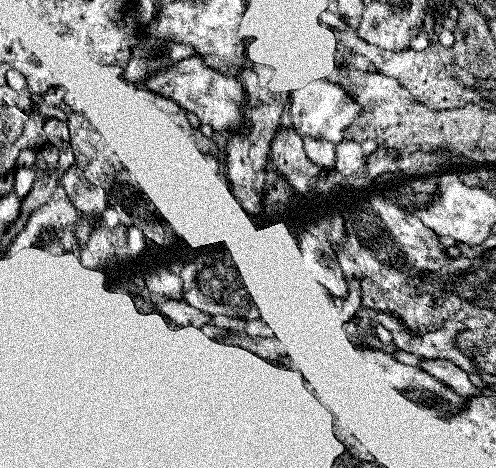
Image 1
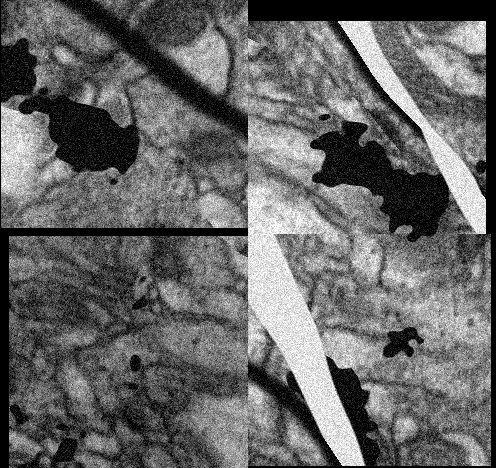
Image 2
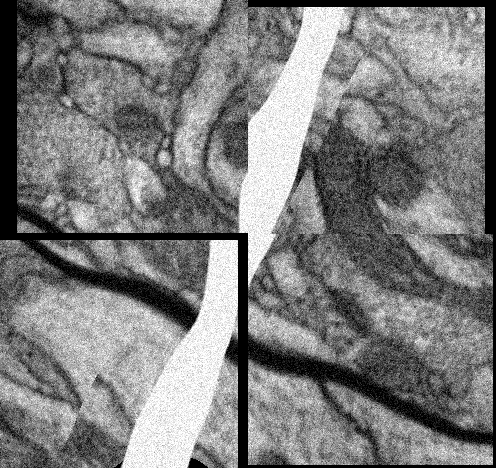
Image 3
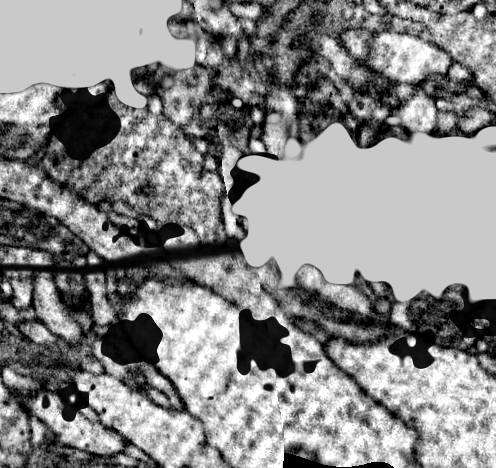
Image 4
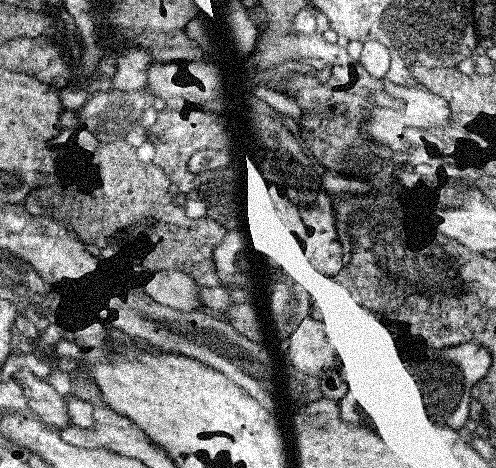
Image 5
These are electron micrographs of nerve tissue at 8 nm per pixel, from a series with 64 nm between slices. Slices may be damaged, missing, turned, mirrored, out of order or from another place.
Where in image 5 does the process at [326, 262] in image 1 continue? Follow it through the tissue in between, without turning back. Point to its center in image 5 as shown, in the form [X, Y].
[315, 347]

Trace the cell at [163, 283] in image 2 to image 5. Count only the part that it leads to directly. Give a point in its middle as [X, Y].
[170, 287]

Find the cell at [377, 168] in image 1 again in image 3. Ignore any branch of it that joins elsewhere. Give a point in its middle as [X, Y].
[406, 128]

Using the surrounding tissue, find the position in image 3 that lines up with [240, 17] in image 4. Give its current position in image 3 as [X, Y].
[170, 43]

